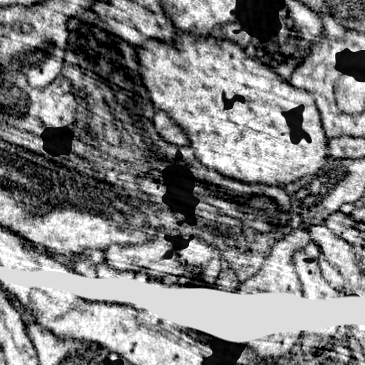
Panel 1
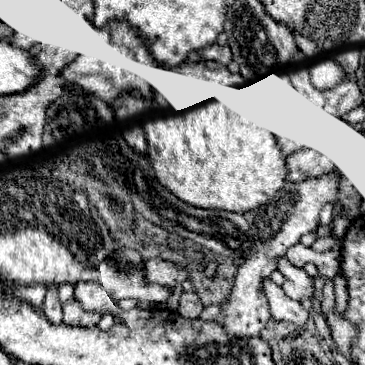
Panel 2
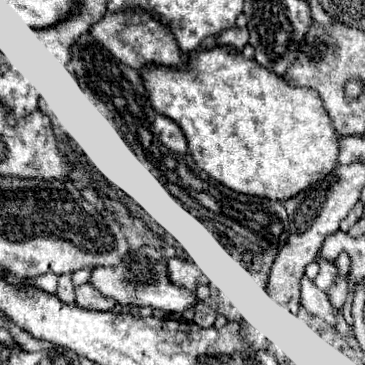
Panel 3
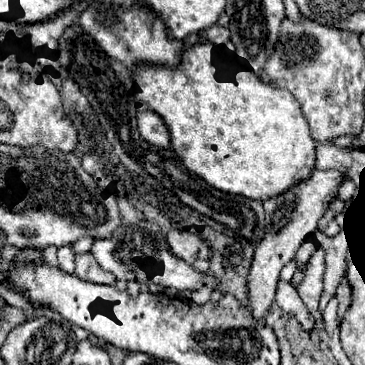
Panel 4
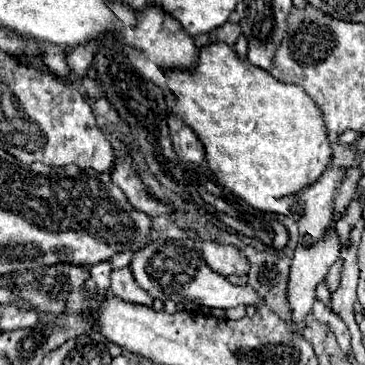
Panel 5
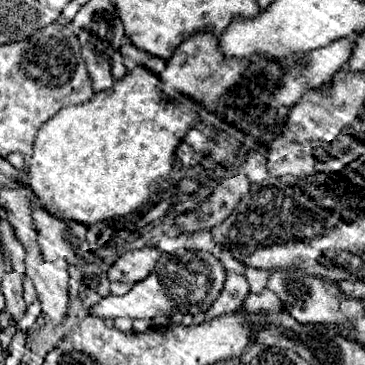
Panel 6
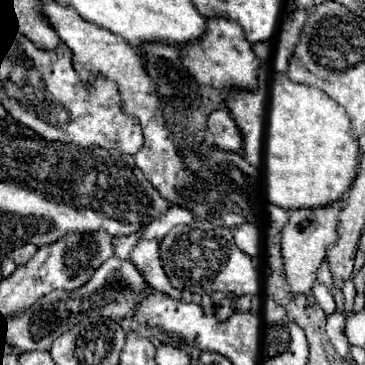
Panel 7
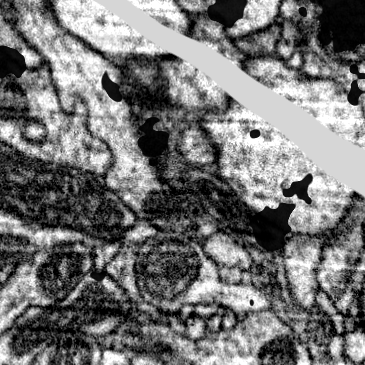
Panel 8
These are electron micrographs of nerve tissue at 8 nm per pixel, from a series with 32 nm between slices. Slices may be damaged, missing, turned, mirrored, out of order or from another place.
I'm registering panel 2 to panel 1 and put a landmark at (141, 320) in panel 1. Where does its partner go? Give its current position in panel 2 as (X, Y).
(108, 340)

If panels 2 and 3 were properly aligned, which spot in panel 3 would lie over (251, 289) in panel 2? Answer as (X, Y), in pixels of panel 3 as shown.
(284, 282)

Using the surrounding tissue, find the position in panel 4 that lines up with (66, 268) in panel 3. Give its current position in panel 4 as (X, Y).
(64, 240)

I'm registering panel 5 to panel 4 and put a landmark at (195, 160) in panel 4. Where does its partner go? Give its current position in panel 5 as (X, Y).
(228, 176)

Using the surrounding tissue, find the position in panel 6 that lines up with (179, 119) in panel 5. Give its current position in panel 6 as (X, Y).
(202, 123)

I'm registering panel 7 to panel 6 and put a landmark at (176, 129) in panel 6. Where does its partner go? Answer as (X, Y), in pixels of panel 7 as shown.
(237, 112)

